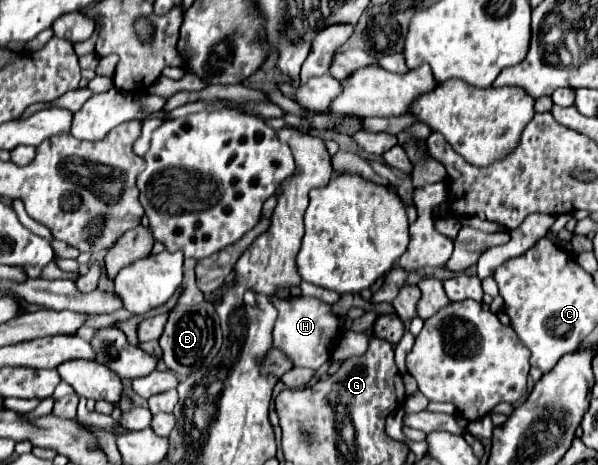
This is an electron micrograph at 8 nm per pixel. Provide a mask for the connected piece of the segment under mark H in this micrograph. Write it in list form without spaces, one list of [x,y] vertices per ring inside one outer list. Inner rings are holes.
[[[275,297],[275,307],[279,311],[273,329],[275,349],[281,349],[297,367],[319,369],[323,363],[327,363],[335,339],[339,337],[339,319],[331,313],[331,307],[315,297],[293,297],[289,301]]]

